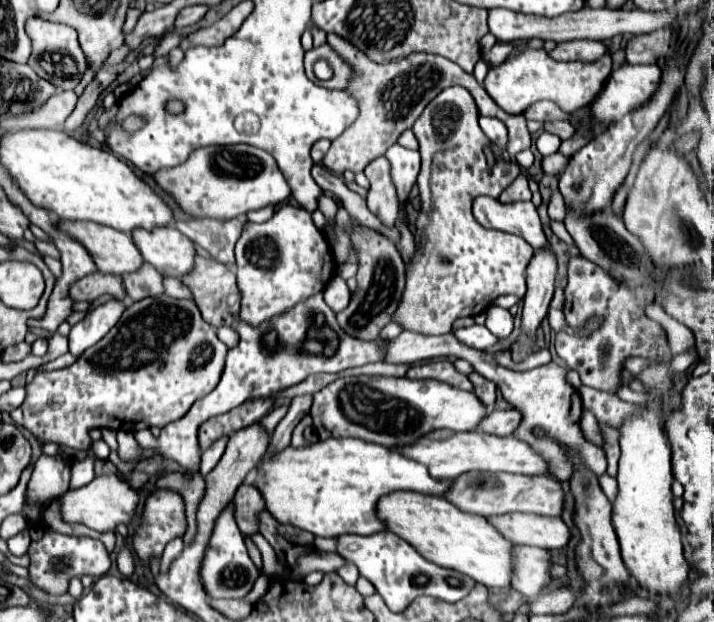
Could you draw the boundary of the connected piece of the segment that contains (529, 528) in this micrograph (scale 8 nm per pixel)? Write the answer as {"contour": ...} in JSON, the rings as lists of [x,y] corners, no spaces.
{"contour":[[[509,513],[487,517],[487,521],[513,545],[561,549],[569,541],[569,529],[559,517]]]}

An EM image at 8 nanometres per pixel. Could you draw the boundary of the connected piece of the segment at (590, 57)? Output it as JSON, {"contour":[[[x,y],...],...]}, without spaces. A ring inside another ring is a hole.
{"contour":[[[581,39],[581,41],[557,43],[557,47],[553,51],[549,51],[547,55],[555,61],[595,61],[605,51],[607,51],[607,47],[601,41]]]}

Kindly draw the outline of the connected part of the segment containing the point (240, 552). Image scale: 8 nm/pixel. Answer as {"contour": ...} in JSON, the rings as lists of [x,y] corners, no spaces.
{"contour":[[[227,503],[227,507],[219,513],[213,535],[211,535],[209,545],[205,549],[205,555],[203,555],[199,575],[203,581],[203,589],[213,599],[241,599],[251,591],[255,579],[259,577],[259,569],[249,559],[243,535],[233,519],[233,505],[231,503]]]}

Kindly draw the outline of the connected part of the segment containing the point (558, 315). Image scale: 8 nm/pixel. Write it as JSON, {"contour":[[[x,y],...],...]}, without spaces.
{"contour":[[[549,309],[547,319],[549,319],[549,325],[551,325],[553,331],[569,331],[569,325],[567,325],[565,315],[563,315],[561,311],[557,311],[557,309]]]}

